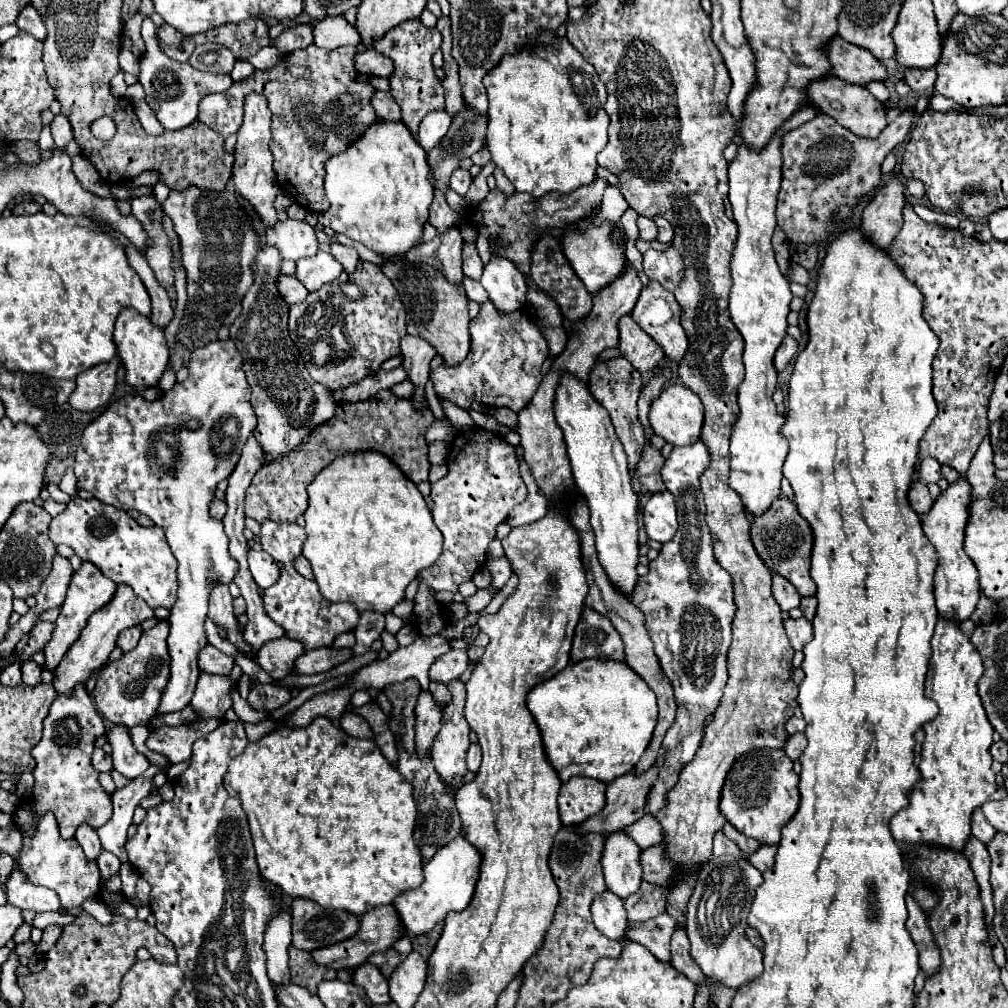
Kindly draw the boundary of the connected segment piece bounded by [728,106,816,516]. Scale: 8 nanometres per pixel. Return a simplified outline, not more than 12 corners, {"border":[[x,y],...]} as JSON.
{"border":[[782,134],[728,166],[738,244],[730,314],[746,378],[730,486],[750,516],[782,494],[788,452],[772,394],[790,282],[772,232]]}

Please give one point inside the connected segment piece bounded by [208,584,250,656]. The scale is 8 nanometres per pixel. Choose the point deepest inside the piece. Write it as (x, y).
(221, 612)

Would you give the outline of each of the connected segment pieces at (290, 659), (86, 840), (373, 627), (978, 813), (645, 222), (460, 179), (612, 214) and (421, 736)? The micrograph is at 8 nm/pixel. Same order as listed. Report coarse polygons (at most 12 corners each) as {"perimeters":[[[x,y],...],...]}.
{"perimeters":[[[290,638],[266,642],[256,662],[272,676],[286,678],[304,652]],[[86,824],[76,830],[84,854],[96,862],[102,844]],[[362,612],[352,658],[368,652],[384,632],[380,612]],[[976,808],[972,814],[972,834],[988,844],[996,834],[994,826]],[[638,216],[642,240],[656,238],[656,224],[650,218]],[[456,168],[450,176],[450,188],[460,196],[468,192],[472,176]],[[616,186],[604,192],[602,210],[594,224],[618,222],[628,202]],[[430,692],[416,704],[416,748],[430,756],[442,706]]]}

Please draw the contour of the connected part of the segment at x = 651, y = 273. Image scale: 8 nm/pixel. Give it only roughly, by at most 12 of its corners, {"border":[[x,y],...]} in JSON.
{"border":[[676,248],[644,254],[644,274],[674,292],[684,276]]}

